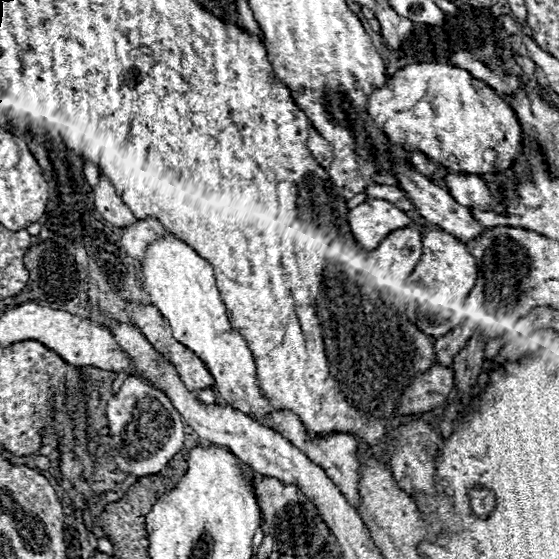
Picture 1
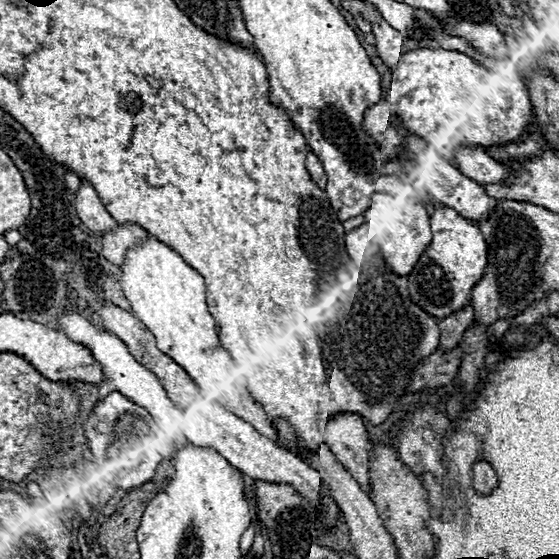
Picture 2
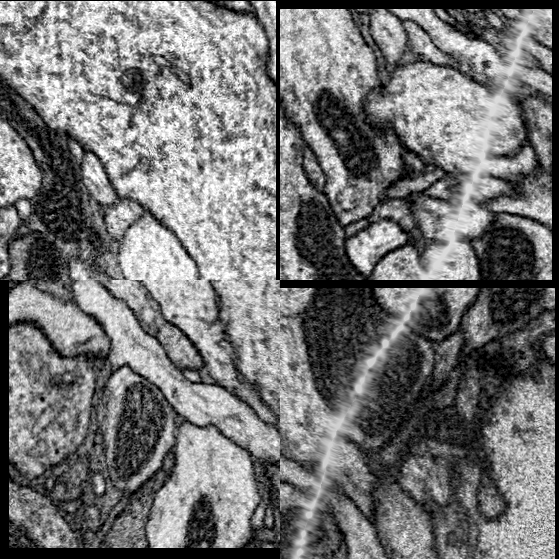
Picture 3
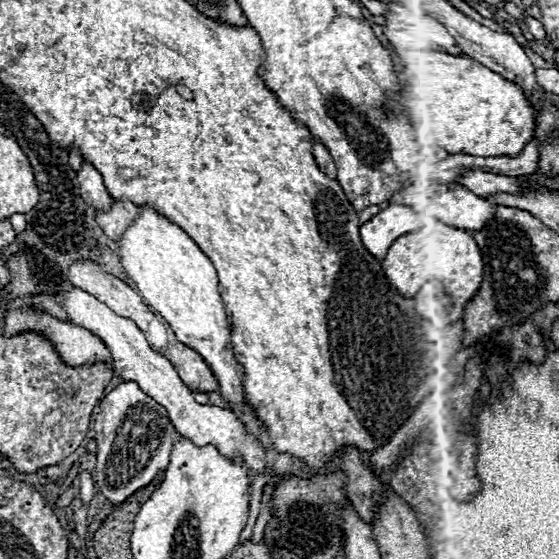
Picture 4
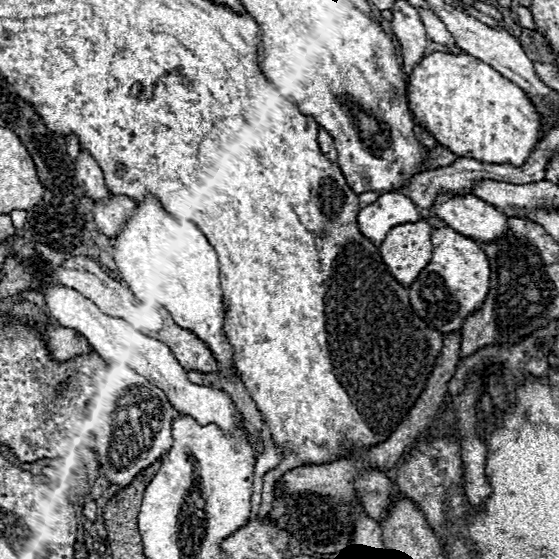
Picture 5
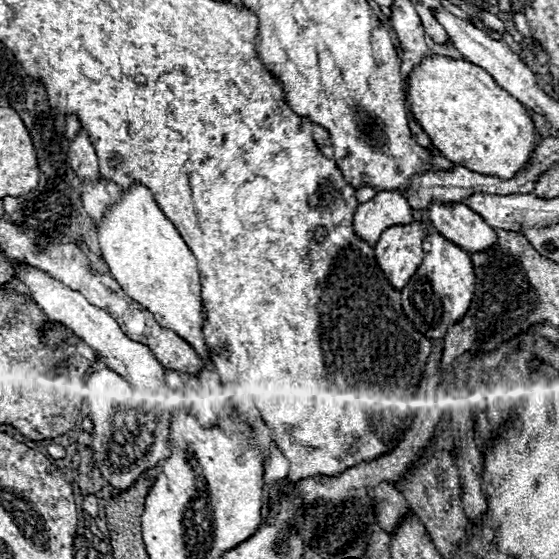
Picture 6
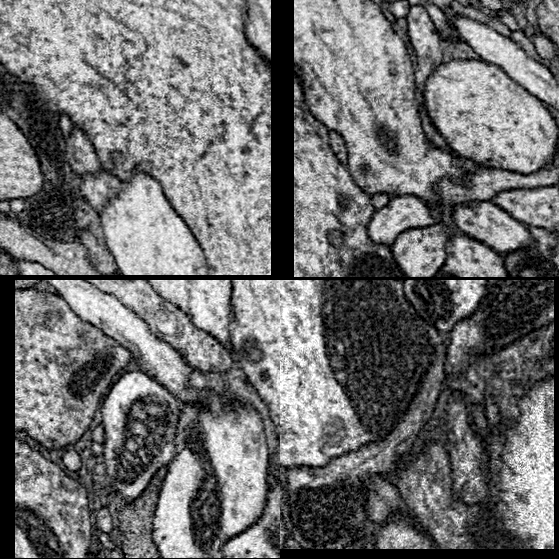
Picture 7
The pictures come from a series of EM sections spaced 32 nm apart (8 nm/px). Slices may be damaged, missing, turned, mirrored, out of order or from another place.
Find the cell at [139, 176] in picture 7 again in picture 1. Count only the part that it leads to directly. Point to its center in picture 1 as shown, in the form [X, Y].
[180, 284]

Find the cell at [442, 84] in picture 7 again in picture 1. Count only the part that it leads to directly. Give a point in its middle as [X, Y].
[440, 111]

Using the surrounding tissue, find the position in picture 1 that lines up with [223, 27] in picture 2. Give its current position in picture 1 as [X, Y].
[221, 0]

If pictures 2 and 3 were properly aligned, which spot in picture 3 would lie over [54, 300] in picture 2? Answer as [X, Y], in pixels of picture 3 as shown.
[62, 279]

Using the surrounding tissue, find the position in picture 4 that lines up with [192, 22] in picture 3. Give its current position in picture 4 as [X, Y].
[194, 46]

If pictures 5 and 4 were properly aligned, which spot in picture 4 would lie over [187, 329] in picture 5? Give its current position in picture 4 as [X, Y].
[192, 345]

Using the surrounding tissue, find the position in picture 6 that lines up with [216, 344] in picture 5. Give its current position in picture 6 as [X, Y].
[198, 347]

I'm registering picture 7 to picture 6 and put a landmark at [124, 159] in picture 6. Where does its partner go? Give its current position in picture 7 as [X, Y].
[125, 156]

